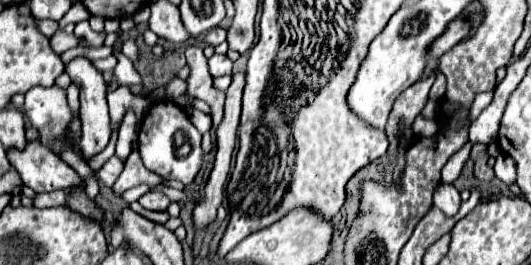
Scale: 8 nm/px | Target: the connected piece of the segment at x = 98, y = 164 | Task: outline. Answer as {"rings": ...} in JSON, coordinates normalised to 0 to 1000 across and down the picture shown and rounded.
{"rings":[[[222,487],[213,491],[207,536],[202,547],[202,555],[192,574],[173,592],[166,608],[169,634],[175,638],[177,649],[185,649],[188,634],[194,626],[194,619],[217,581],[220,521],[222,521]]]}

